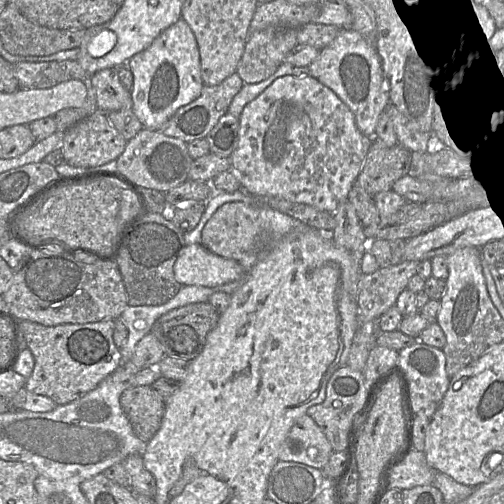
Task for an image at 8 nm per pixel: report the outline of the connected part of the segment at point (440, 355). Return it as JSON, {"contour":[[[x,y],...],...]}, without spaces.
{"contour":[[[420,340],[398,353],[398,372],[404,375],[409,382],[411,404],[415,415],[431,419],[440,406],[450,384],[445,353],[442,349],[429,346]]]}

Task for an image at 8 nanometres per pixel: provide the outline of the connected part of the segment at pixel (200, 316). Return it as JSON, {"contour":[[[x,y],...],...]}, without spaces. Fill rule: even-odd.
{"contour":[[[209,302],[188,304],[159,317],[151,332],[160,342],[165,356],[193,361],[204,349],[207,336],[217,325],[219,316],[220,313]]]}

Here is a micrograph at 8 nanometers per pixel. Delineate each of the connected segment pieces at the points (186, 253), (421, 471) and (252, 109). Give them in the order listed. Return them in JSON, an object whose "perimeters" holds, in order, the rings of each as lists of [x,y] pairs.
{"perimeters":[[[[201,243],[185,245],[174,264],[174,275],[181,285],[216,287],[243,280],[245,271],[234,259],[219,256]]],[[[412,447],[402,460],[393,464],[389,469],[389,485],[390,488],[400,490],[431,485],[435,473],[435,469],[427,462],[424,452]]],[[[311,75],[277,78],[249,102],[240,115],[238,145],[230,156],[231,168],[245,191],[274,196],[334,212],[348,198],[373,143],[357,127],[350,108],[328,87]]]]}

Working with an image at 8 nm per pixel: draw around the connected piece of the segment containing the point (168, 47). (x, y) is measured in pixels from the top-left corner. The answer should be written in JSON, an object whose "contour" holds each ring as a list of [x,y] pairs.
{"contour":[[[183,19],[163,31],[148,48],[134,55],[125,65],[128,65],[134,78],[132,111],[144,129],[161,131],[180,107],[200,96],[204,87],[198,43]]]}

